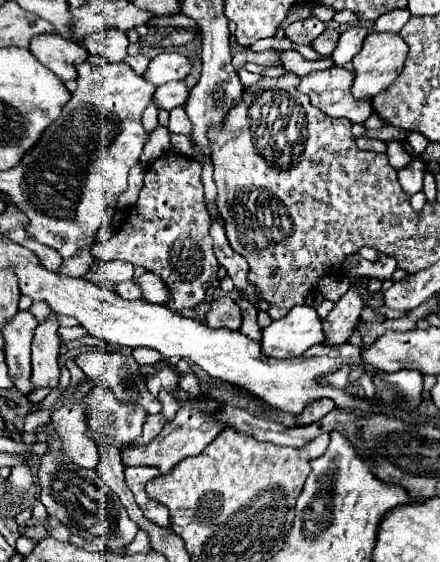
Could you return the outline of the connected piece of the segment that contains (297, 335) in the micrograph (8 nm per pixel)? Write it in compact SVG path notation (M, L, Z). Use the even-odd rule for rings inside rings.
M298 305L262 331L260 345L268 357L294 359L320 341L324 341L322 319L312 307Z

